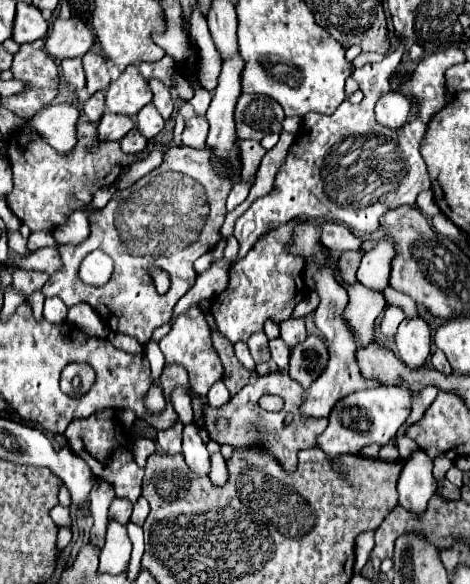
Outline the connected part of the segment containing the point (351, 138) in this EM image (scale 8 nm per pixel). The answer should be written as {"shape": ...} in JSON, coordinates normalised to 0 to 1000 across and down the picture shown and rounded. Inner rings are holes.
{"shape":[[[853,68],[853,79],[823,92],[806,110],[777,110],[772,116],[751,120],[751,134],[764,140],[764,154],[772,158],[772,171],[760,182],[734,171],[704,199],[674,192],[645,199],[636,229],[585,298],[581,325],[568,336],[547,339],[500,380],[496,404],[509,411],[504,442],[453,449],[443,462],[419,473],[415,490],[377,517],[368,541],[381,541],[381,534],[398,524],[411,524],[423,507],[466,507],[487,486],[491,455],[521,442],[543,411],[568,397],[568,384],[585,384],[589,390],[623,373],[691,373],[747,394],[798,397],[806,394],[806,373],[823,360],[857,349],[879,353],[887,332],[917,322],[909,288],[891,264],[891,247],[909,216],[891,205],[866,205],[853,219],[828,219],[806,212],[794,195],[798,171],[832,151],[828,134],[853,106],[857,89],[862,68]],[[662,336],[674,339],[670,353],[657,346]]]}

